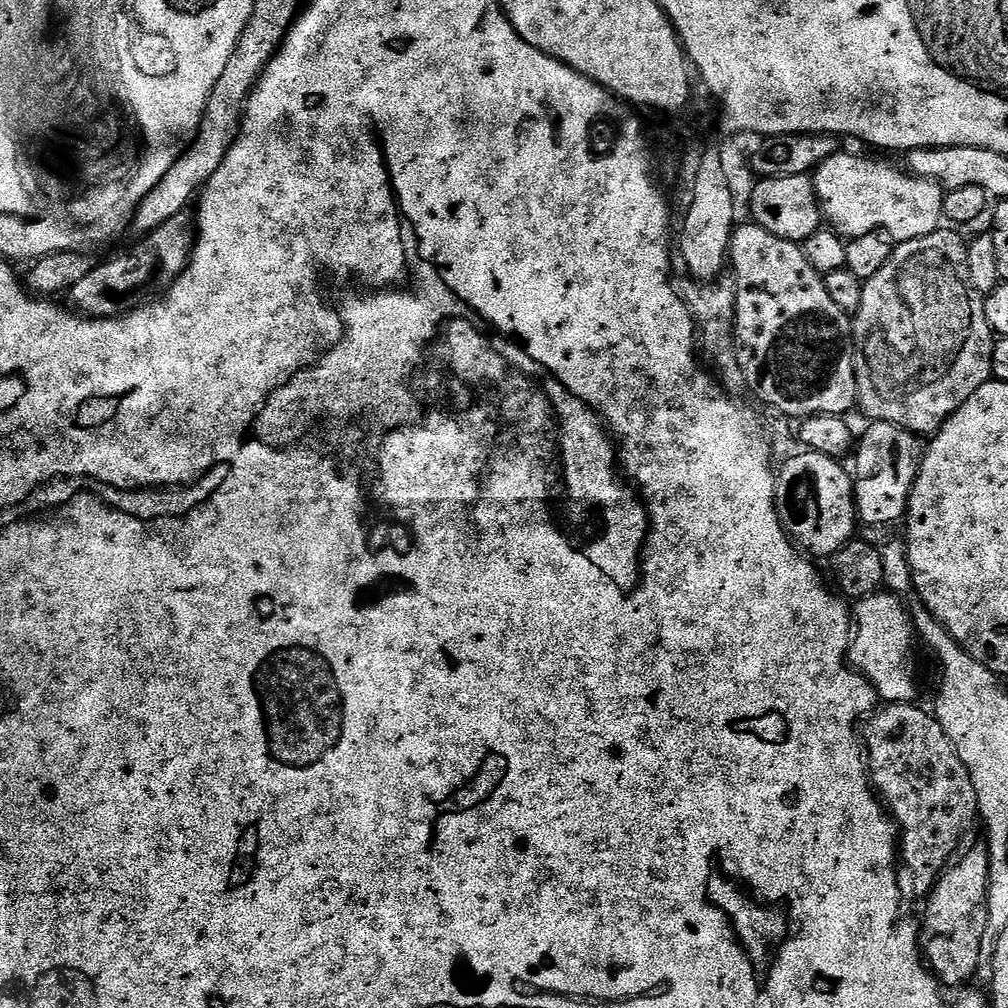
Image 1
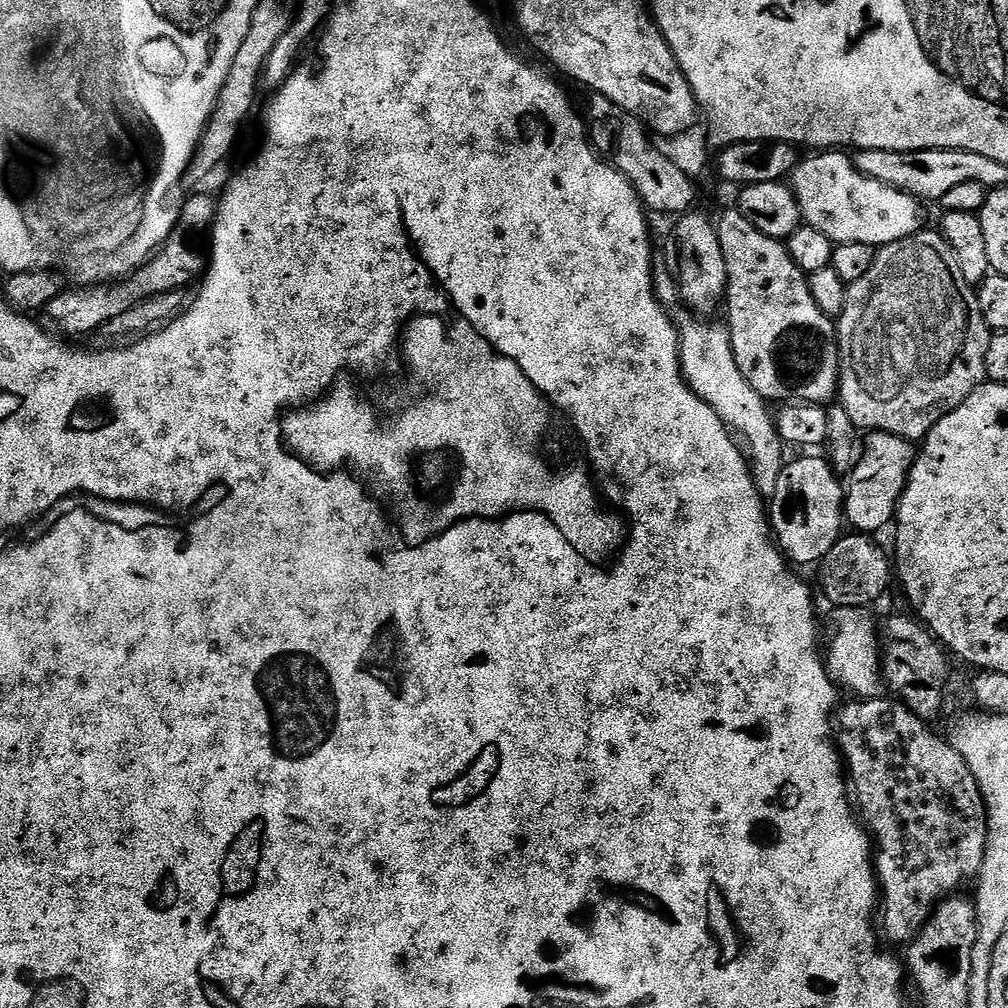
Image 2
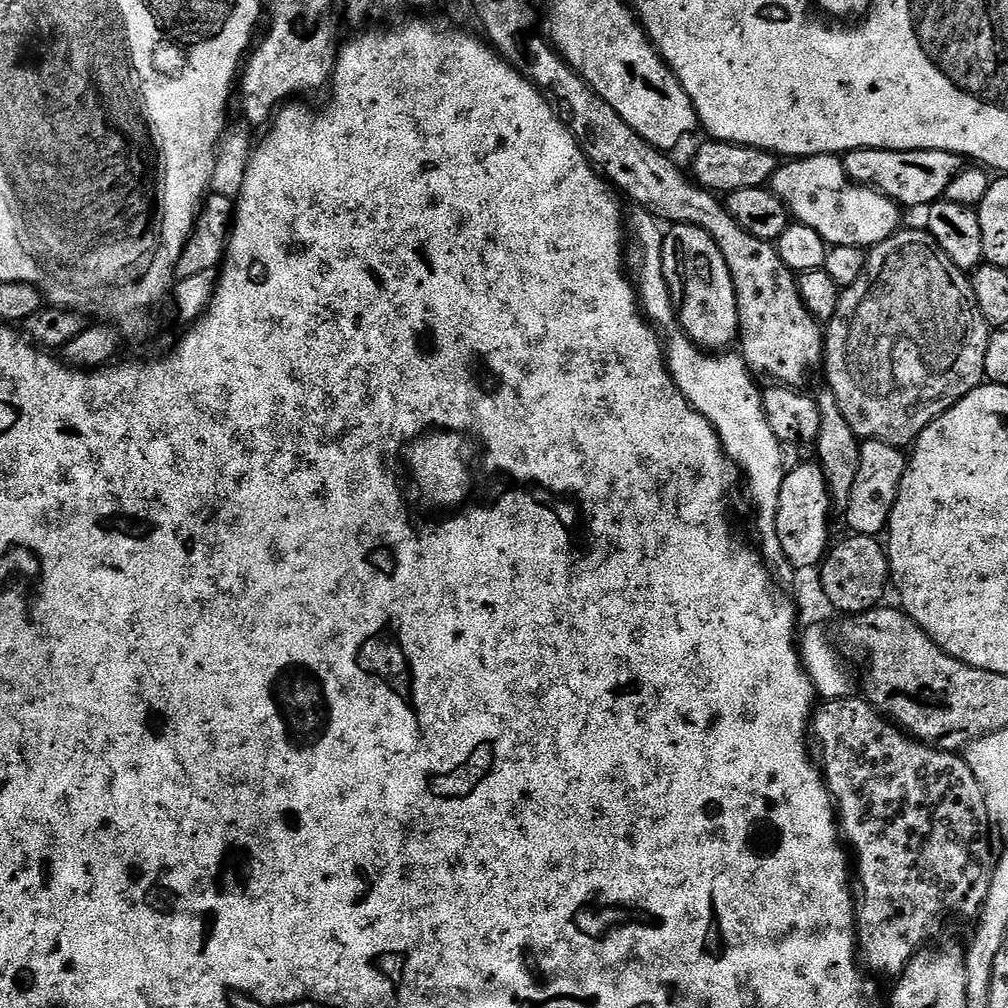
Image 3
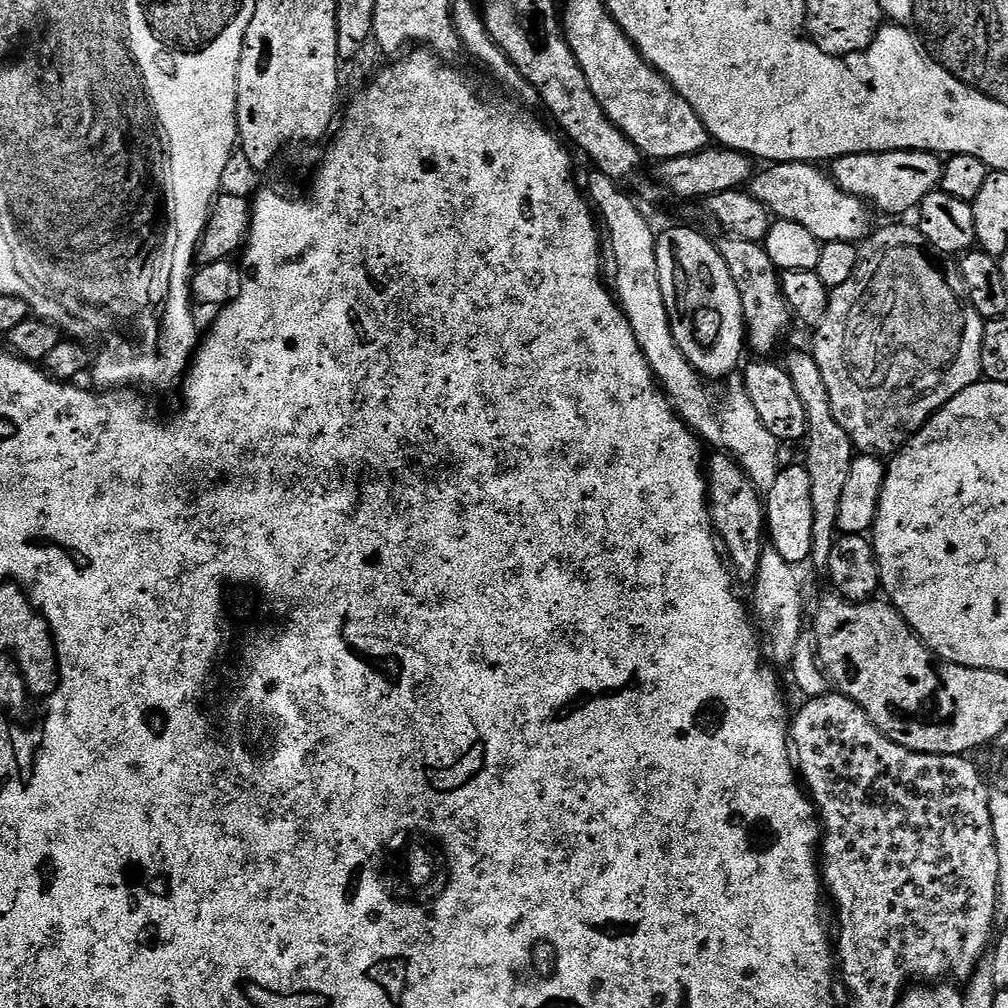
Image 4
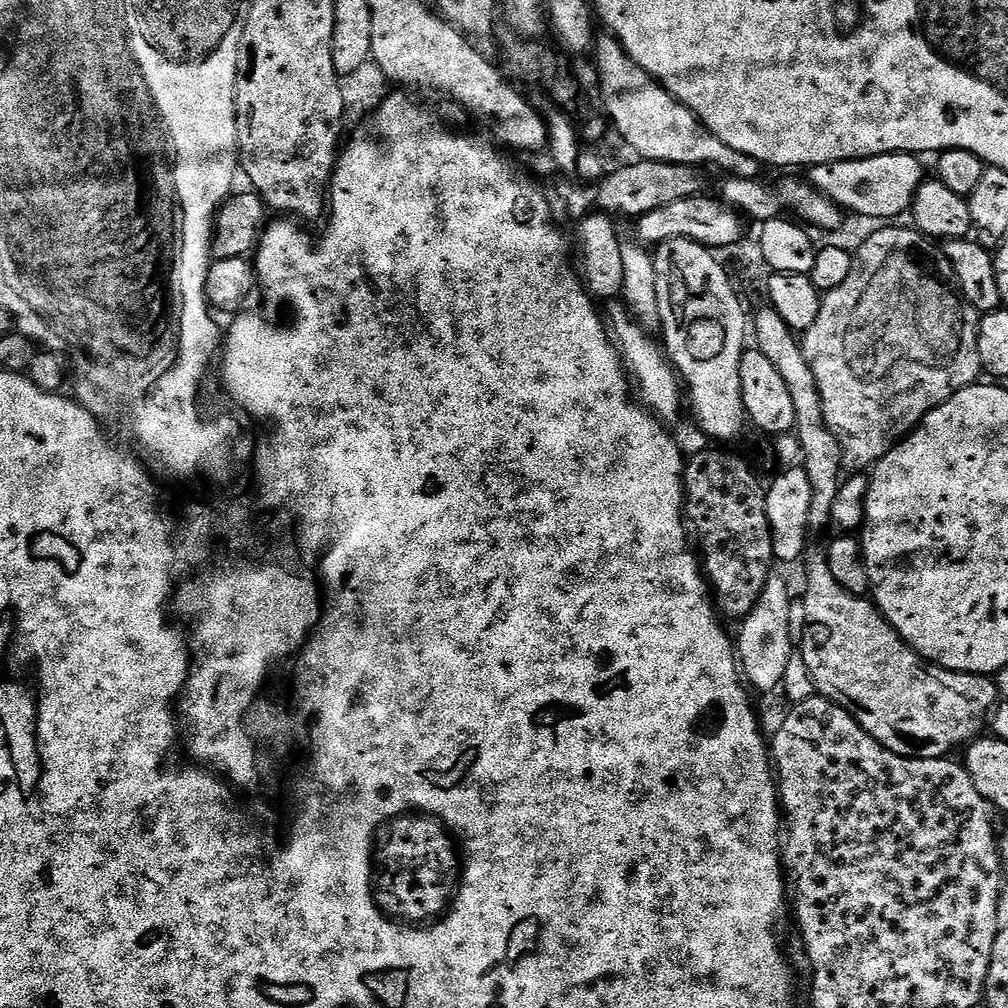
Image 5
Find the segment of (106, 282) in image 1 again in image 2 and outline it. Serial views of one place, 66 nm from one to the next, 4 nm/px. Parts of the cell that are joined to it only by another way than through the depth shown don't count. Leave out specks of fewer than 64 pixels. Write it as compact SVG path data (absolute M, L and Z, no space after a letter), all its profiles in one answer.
M200 192L188 201L183 201L180 217L172 233L168 235L168 241L144 267L123 282L116 282L108 287L82 286L72 290L76 292L61 291L60 295L42 309L43 315L48 315L49 322L53 324L51 327L64 338L91 337L106 322L126 314L140 301L150 296L164 296L167 292L179 292L187 289L187 284L195 285L208 267L217 203L217 197L212 197L208 192Z

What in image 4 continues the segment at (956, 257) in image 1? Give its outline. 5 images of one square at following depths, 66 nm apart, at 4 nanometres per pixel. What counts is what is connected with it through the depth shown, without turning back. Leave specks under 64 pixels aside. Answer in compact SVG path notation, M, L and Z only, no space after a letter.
M888 222L885 228L877 227L859 245L858 266L854 274L850 274L847 282L842 282L842 286L831 289L826 318L822 318L822 322L815 325L816 337L810 345L812 356L818 362L818 370L822 370L822 379L826 381L826 394L830 394L830 410L834 410L834 418L838 418L838 426L842 426L842 430L846 430L846 434L851 438L853 449L864 454L899 452L908 443L908 437L920 429L935 412L942 410L942 406L946 406L950 398L962 394L962 390L980 383L982 379L982 338L986 321L980 317L978 310L974 310L959 267L938 254L936 249L930 246L930 242L926 242L919 227L912 225L911 228L908 224L900 223L904 222Z

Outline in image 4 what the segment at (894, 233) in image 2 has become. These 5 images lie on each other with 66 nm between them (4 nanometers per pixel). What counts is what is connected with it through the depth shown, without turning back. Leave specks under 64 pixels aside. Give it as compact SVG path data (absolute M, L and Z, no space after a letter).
M769 163L761 167L750 181L750 191L776 220L798 222L798 226L810 230L821 244L830 242L860 242L873 231L874 212L864 201L846 194L823 167L815 163Z

